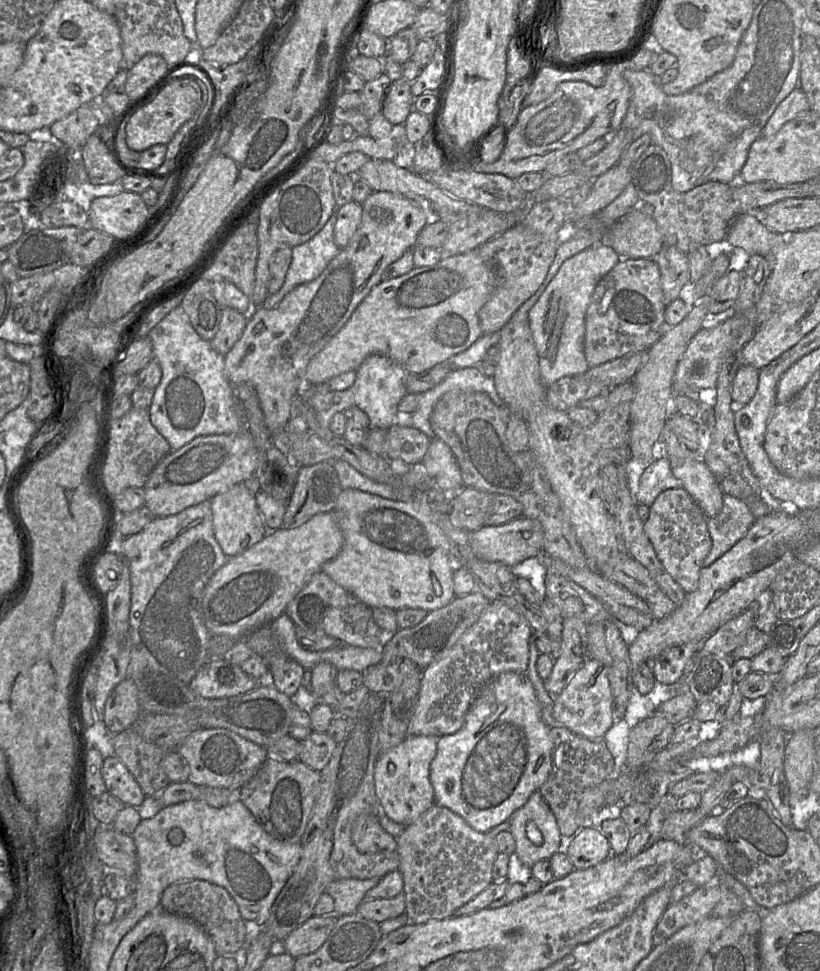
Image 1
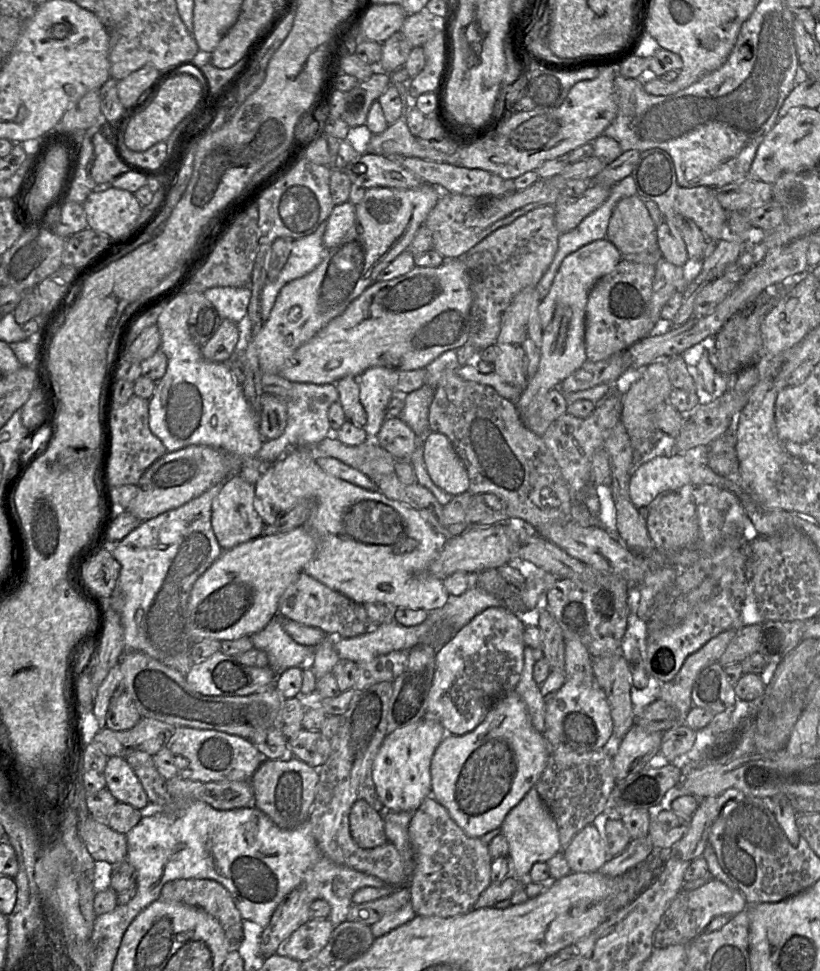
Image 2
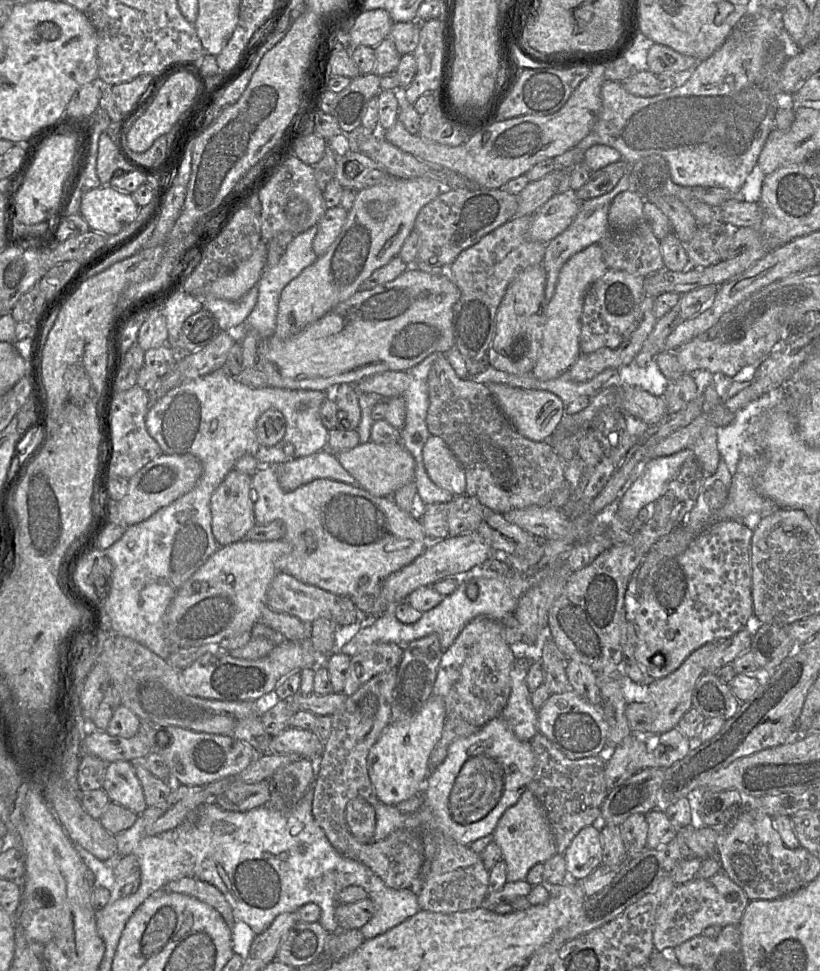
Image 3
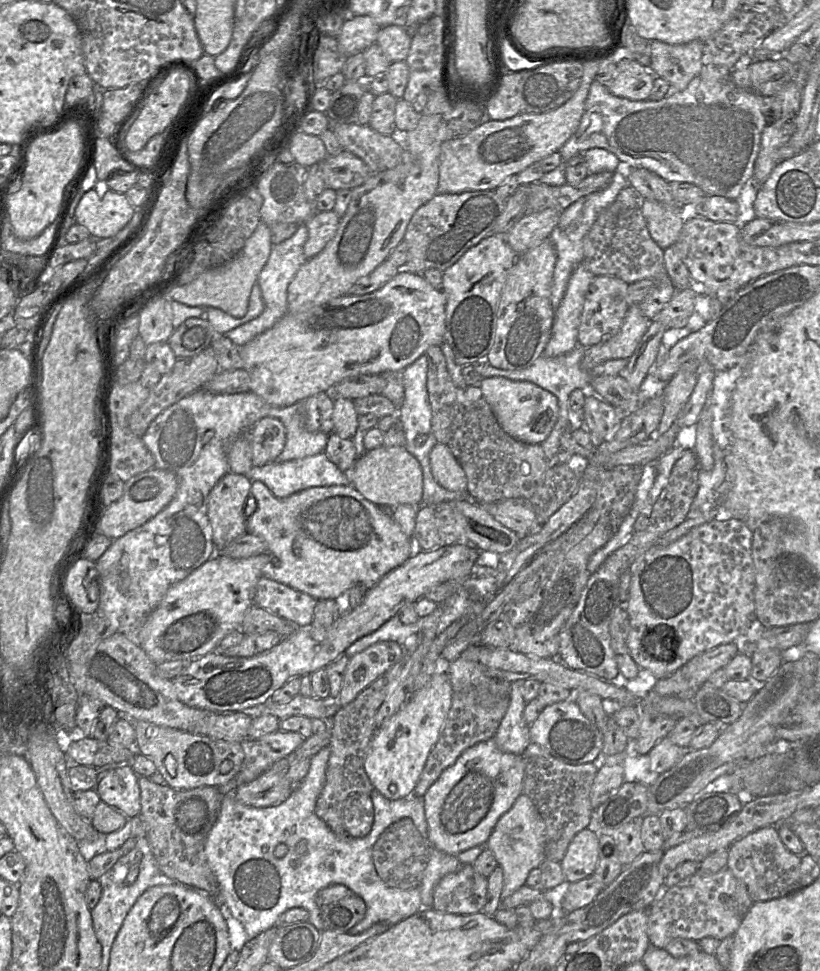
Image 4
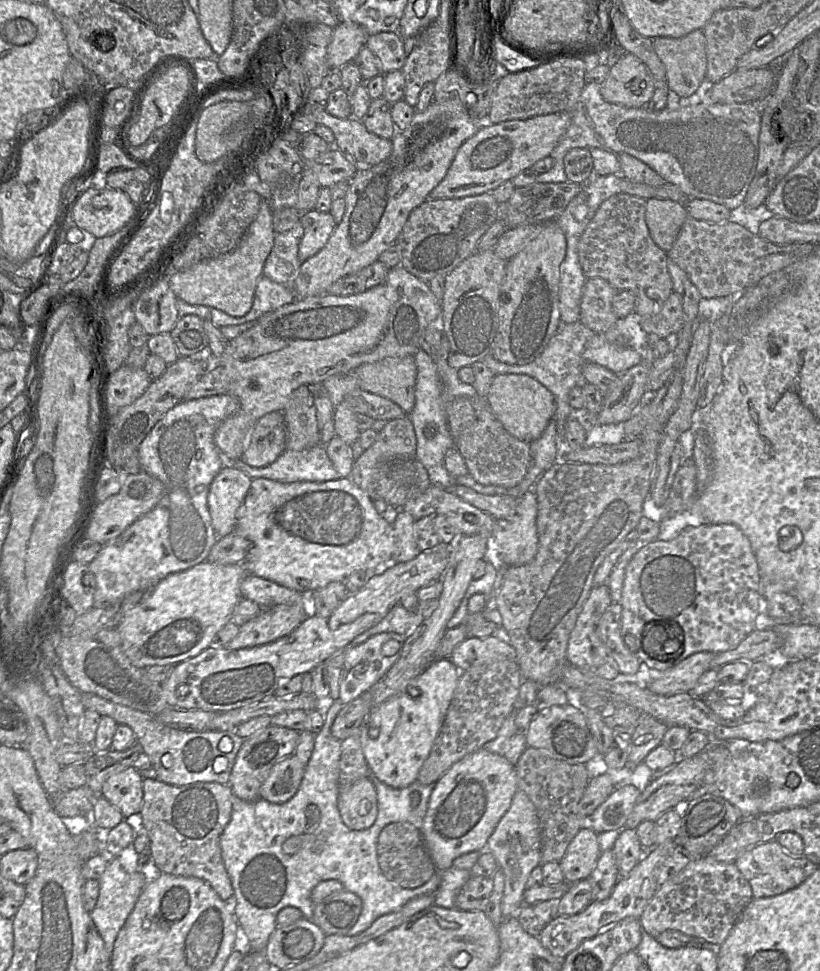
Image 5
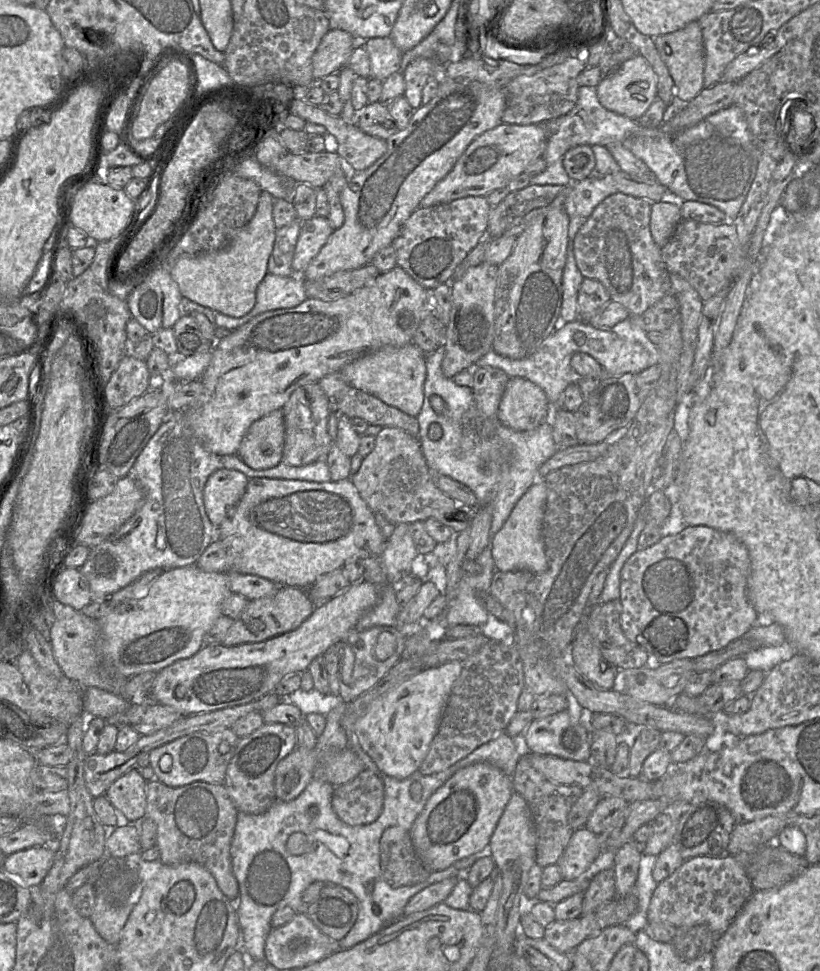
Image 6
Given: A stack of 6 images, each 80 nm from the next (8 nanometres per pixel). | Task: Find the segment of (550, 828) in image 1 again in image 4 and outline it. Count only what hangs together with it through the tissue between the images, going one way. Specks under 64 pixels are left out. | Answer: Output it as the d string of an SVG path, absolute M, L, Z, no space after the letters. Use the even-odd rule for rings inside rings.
M522 792L511 808L497 821L486 846L494 854L503 869L503 889L501 899L511 896L526 884L530 871L539 867L545 856L546 826L536 805Z

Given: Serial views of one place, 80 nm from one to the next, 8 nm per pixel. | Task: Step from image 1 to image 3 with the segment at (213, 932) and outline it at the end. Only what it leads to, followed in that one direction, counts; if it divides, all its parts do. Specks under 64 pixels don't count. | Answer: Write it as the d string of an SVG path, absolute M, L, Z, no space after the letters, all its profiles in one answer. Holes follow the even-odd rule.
M191 877L173 880L163 887L166 892L188 895L217 910L230 929L236 923L232 908L223 893L214 885Z

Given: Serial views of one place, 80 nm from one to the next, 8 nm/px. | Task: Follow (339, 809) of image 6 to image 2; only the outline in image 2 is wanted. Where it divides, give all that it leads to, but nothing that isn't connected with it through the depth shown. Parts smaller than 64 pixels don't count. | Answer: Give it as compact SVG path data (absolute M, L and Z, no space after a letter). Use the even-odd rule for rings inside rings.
M357 800L349 815L350 833L357 845L371 849L388 842L382 812L373 809L365 800Z

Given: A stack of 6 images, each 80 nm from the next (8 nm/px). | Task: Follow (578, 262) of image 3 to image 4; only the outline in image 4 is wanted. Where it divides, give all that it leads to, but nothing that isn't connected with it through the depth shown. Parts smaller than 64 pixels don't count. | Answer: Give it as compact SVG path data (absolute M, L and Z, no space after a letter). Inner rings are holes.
M581 262L573 271L560 305L555 310L550 339L542 355L556 357L578 345L578 327L585 297L595 275Z

